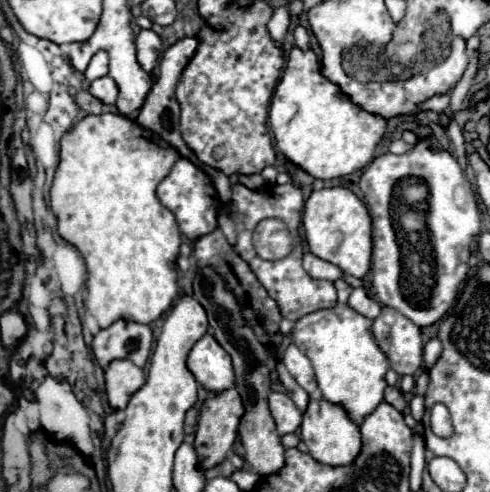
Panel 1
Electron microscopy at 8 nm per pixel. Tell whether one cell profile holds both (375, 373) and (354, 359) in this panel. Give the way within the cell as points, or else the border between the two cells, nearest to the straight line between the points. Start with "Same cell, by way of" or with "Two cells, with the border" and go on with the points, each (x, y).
Same cell, by way of (365, 365)

